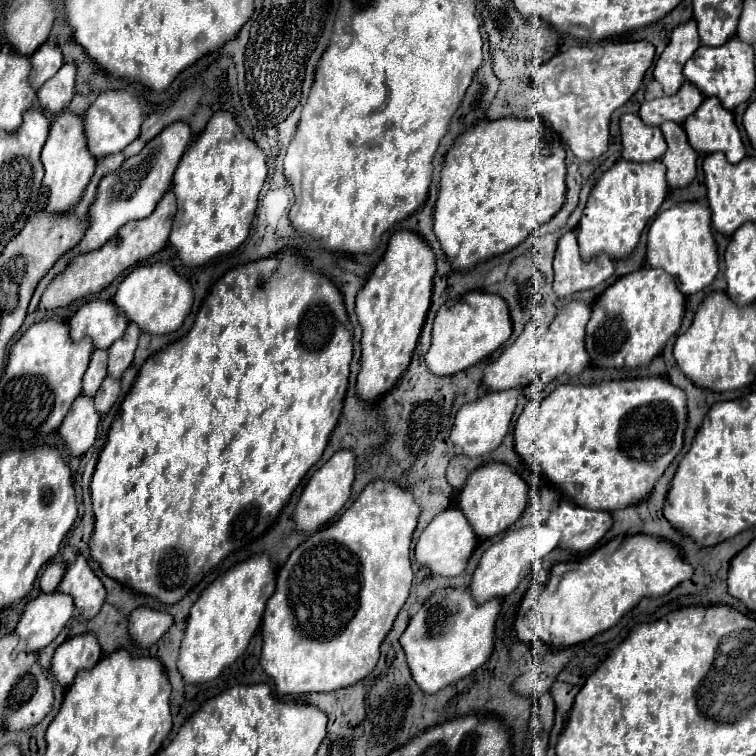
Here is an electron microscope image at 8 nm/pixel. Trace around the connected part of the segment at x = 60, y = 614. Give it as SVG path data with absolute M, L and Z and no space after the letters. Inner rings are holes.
M62 592L40 594L30 600L16 624L20 648L28 652L40 652L46 648L72 618L74 602Z

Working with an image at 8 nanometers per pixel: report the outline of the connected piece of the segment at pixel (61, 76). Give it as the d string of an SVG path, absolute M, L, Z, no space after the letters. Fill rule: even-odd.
M64 64L60 72L38 90L38 102L44 112L56 116L70 104L74 98L74 76L76 64Z

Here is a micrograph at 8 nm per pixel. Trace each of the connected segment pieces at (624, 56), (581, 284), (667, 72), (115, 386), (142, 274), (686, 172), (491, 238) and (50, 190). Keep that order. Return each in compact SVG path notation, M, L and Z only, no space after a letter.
M644 40L570 48L536 70L526 90L528 108L552 124L576 158L598 158L608 150L612 112L638 90L652 60L654 46Z
M574 232L562 234L554 258L554 292L564 298L598 286L614 274L614 264L608 256L598 256L584 262L578 254L578 240Z
M688 20L678 28L674 28L666 50L660 54L654 66L654 78L660 82L664 94L674 94L684 84L682 68L686 60L692 58L698 46L700 46L700 36L694 20Z
M106 376L104 384L100 386L100 390L98 390L96 398L94 398L96 410L100 414L106 414L112 408L112 404L118 400L118 396L120 396L120 382L114 380L114 378L110 378L110 376Z
M142 264L136 266L118 286L118 292L112 300L120 314L128 316L142 332L148 334L170 334L176 332L186 316L190 314L194 294L188 280L178 276L168 264Z
M664 122L660 130L668 144L668 150L662 160L668 168L666 182L670 188L686 188L696 176L696 152L690 148L686 132L680 124Z
M530 118L484 120L460 134L444 156L440 190L434 208L434 234L456 270L470 270L478 262L518 246L540 224L548 222L566 196L566 150L560 136Z
M64 110L50 126L48 140L42 148L42 164L46 168L42 188L38 194L38 210L50 214L66 214L70 212L82 198L88 182L96 170L96 158L88 152L86 136L84 136L84 120L68 110Z

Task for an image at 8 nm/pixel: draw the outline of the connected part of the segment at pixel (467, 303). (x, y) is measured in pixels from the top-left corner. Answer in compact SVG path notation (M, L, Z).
M468 292L440 308L434 320L432 344L426 352L426 366L436 376L450 376L474 366L498 350L512 334L512 320L506 302L488 292Z

